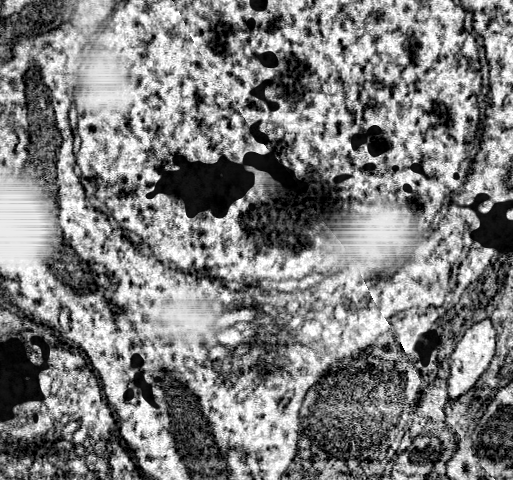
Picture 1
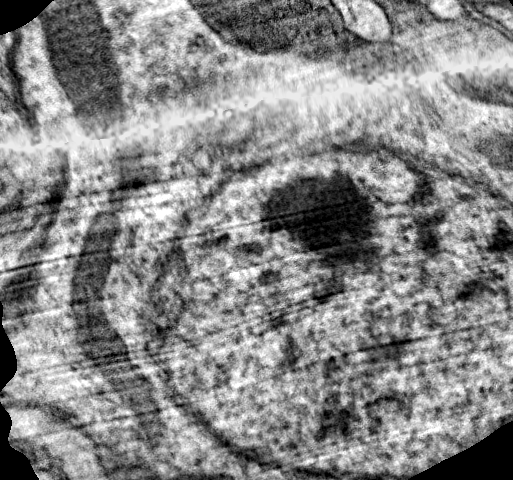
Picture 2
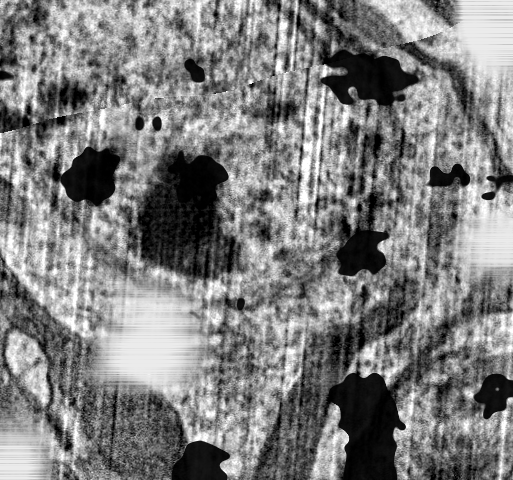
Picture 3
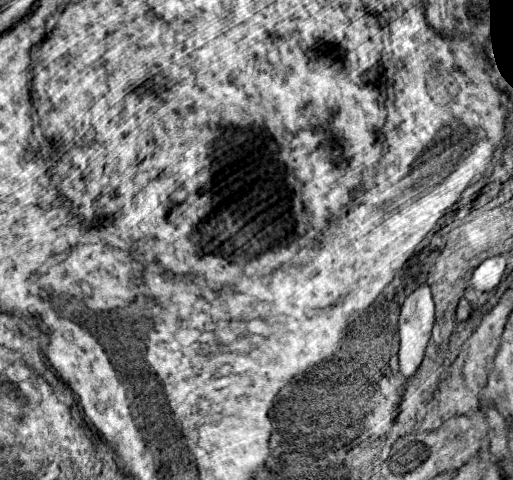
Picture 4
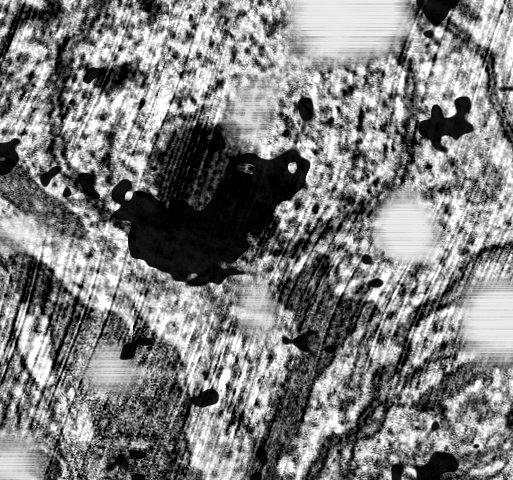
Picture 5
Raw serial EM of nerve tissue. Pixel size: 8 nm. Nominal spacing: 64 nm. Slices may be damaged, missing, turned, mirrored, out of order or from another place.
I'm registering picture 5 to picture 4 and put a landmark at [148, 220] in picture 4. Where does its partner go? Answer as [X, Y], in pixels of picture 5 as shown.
[316, 205]

